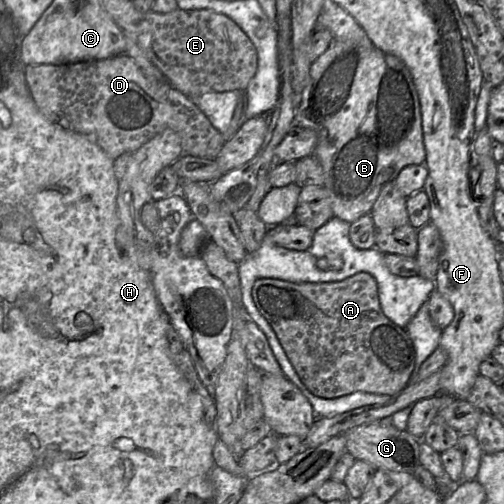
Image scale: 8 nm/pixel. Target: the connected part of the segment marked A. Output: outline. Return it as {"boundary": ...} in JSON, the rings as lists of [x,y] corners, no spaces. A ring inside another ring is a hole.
{"boundary":[[[360,272],[339,282],[324,283],[260,278],[253,284],[252,298],[274,330],[298,376],[315,396],[330,399],[356,391],[393,396],[411,382],[416,362],[414,343],[405,328],[383,313],[376,280],[369,273]]]}

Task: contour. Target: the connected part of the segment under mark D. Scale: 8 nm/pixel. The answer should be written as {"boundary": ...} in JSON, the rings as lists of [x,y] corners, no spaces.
{"boundary":[[[127,54],[63,65],[26,65],[25,78],[34,101],[49,121],[90,136],[114,161],[124,153],[137,150],[167,129],[180,136],[184,155],[215,159],[226,143],[222,134],[191,98],[176,90],[169,82],[149,80]]]}

